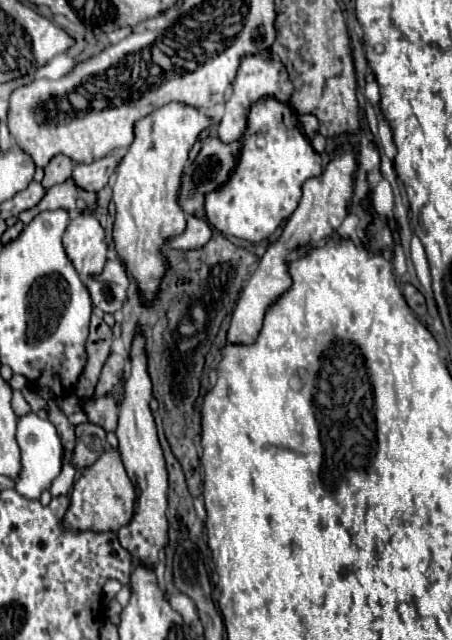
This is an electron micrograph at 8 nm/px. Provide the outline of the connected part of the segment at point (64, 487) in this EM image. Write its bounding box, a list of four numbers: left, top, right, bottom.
[51,463,75,497]

